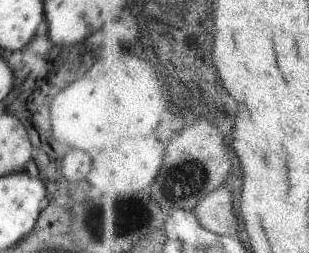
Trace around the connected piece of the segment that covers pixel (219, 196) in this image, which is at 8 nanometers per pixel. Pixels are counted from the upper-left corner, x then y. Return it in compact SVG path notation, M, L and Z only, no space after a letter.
M231 186L219 188L204 202L201 202L194 212L199 216L199 223L207 231L231 237L237 237L239 234L239 220L233 210Z

